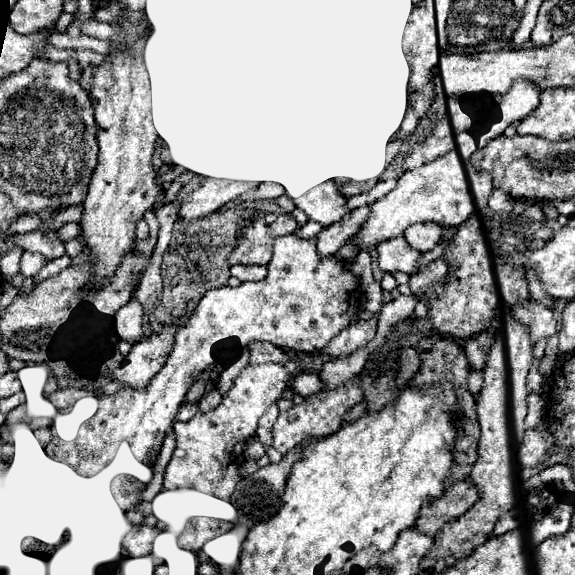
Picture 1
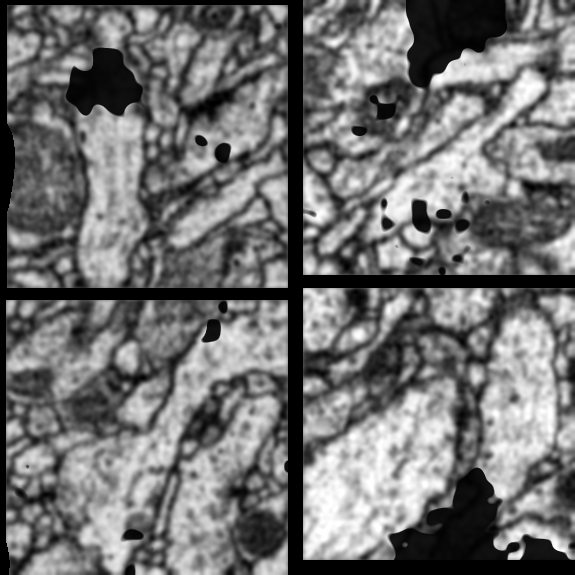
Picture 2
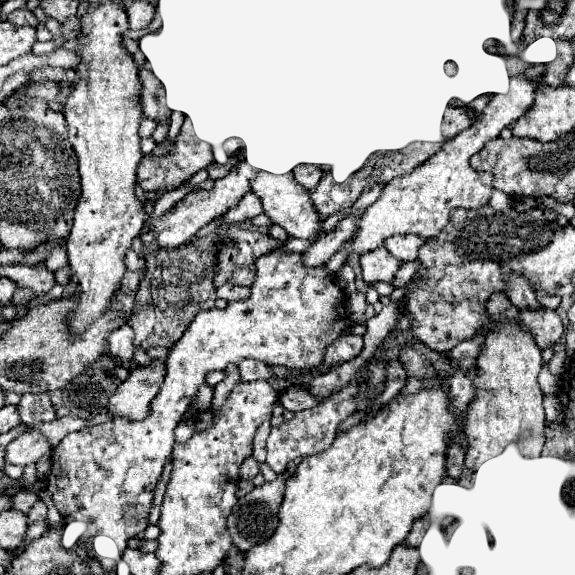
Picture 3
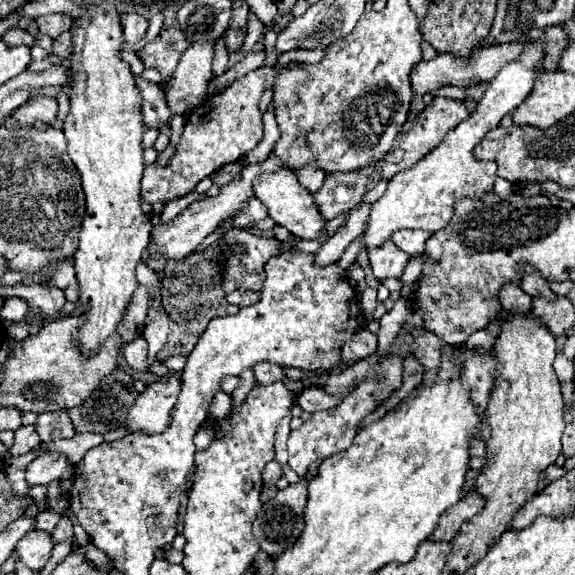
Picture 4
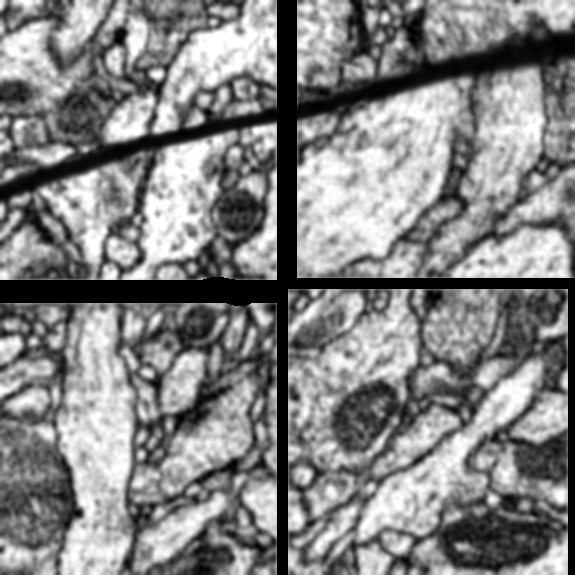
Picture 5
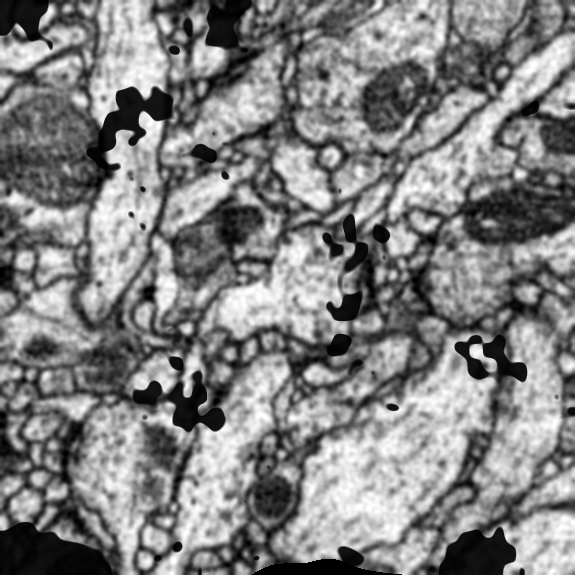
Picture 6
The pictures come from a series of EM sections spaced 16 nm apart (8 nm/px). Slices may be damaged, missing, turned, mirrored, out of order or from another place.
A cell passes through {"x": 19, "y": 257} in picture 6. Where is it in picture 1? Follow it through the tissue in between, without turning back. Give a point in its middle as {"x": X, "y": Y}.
{"x": 10, "y": 264}

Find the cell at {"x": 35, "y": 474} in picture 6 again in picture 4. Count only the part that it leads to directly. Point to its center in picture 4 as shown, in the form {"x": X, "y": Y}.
{"x": 47, "y": 521}

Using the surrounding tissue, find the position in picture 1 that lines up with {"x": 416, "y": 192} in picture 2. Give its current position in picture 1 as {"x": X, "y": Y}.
{"x": 421, "y": 193}

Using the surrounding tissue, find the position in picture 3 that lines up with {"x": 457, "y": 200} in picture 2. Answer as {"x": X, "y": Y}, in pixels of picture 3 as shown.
{"x": 442, "y": 213}

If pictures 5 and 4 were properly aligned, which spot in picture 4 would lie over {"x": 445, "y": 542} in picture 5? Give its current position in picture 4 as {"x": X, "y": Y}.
{"x": 457, "y": 233}

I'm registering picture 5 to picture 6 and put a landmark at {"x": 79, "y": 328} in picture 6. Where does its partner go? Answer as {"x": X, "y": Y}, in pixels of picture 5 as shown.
{"x": 50, "y": 72}

